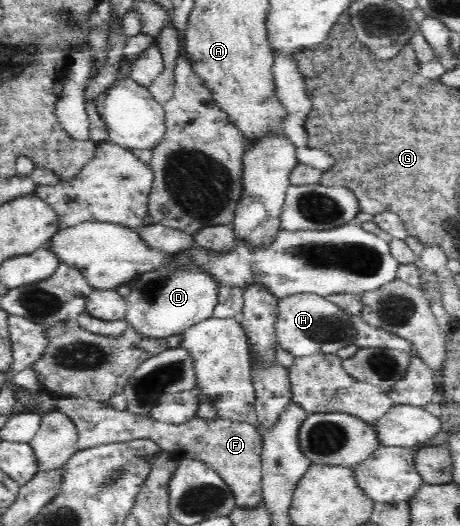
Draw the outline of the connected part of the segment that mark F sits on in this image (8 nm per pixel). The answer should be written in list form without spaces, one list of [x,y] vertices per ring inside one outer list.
[[[87,397],[60,399],[55,410],[66,414],[77,427],[78,449],[92,448],[128,442],[132,439],[149,438],[162,451],[178,459],[190,458],[205,463],[214,469],[229,486],[237,508],[266,507],[262,497],[262,452],[263,441],[260,433],[246,423],[232,423],[222,418],[192,418],[183,424],[168,424],[155,419],[142,419],[128,410],[115,410],[111,404],[91,400]]]

